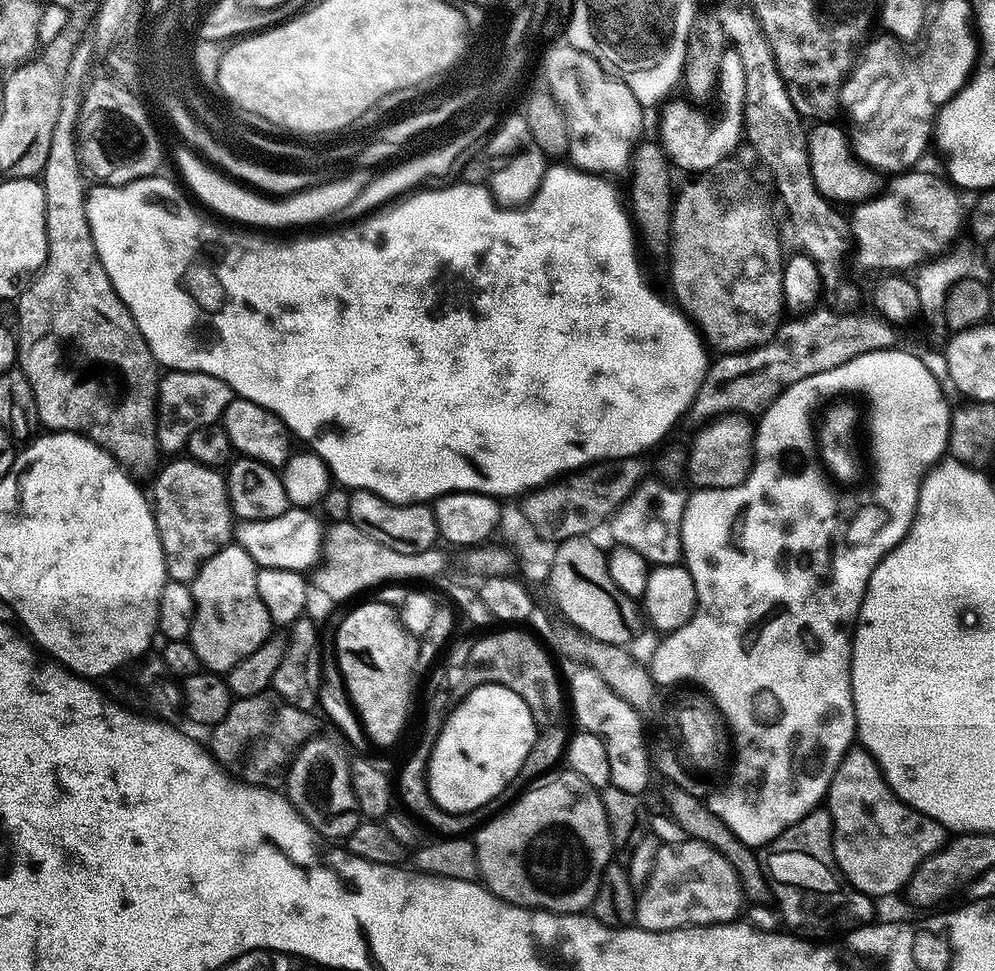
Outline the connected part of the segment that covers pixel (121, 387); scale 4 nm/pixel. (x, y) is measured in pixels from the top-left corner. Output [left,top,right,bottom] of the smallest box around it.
[15,118,162,469]

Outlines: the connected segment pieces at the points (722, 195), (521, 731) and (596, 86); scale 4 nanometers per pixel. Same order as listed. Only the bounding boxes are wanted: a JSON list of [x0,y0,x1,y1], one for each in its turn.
[[667,174,786,354],[426,684,538,813],[543,42,645,174]]

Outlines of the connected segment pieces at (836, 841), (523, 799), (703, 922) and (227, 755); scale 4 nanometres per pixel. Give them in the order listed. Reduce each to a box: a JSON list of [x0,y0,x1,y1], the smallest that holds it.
[[826,746,946,898],[475,770,613,913],[635,838,745,932],[210,695,316,786]]

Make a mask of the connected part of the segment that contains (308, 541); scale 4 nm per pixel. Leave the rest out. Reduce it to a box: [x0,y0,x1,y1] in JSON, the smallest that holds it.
[234,507,326,573]

